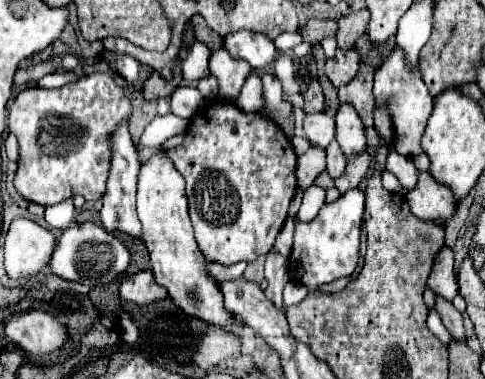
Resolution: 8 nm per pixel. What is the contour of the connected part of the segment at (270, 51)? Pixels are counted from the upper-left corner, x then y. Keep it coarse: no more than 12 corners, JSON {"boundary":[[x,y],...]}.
{"boundary":[[250,30],[226,34],[224,48],[254,70],[270,68],[272,40]]}

